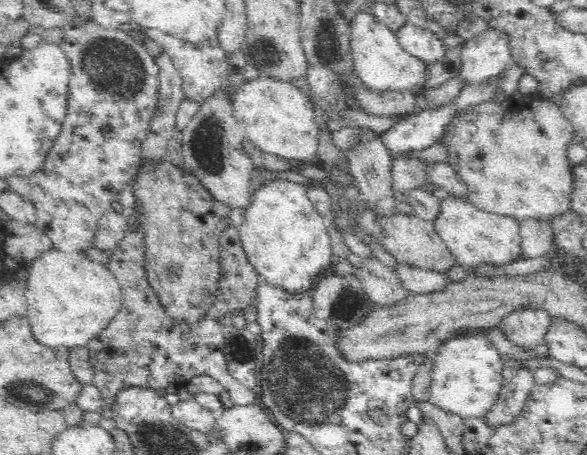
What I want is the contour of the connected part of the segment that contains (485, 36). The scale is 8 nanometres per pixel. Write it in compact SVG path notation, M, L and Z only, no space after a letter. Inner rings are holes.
M490 25L465 41L460 77L467 84L482 84L512 65L510 35Z

